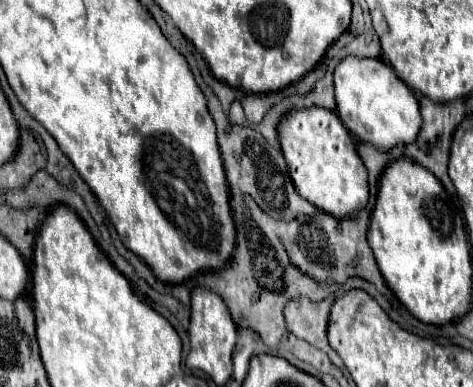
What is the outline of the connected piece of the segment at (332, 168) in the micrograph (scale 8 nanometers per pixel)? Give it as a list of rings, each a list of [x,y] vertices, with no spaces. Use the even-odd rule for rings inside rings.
[[[319,106],[291,110],[281,118],[277,132],[281,152],[299,196],[333,216],[347,216],[367,204],[367,170],[355,152],[355,140],[339,120],[337,112]]]

